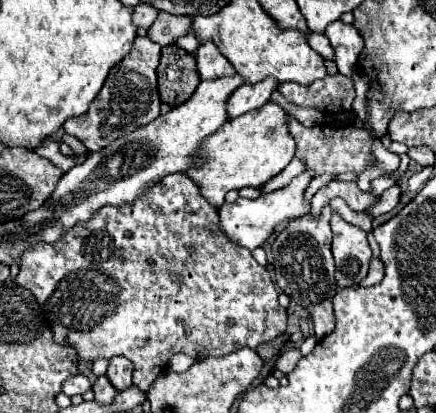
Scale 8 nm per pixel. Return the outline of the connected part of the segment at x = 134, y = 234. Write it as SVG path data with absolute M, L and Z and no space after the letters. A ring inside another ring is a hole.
M174 173L166 175L162 183L156 183L150 191L140 195L138 199L130 203L120 203L120 205L104 205L96 215L92 215L88 221L76 223L72 229L64 231L62 239L58 239L54 245L50 243L36 243L32 249L26 249L20 259L20 273L16 277L16 285L26 287L32 291L40 303L40 307L46 313L46 319L52 323L54 329L54 339L58 343L68 343L76 347L78 357L84 361L94 361L98 357L112 359L114 355L126 355L134 363L134 383L148 391L148 387L154 383L154 379L164 371L168 357L172 353L186 353L194 359L204 359L204 357L222 357L228 355L230 351L236 351L240 347L250 347L256 349L260 343L274 339L276 335L286 331L286 309L280 307L278 303L278 291L270 279L270 273L266 267L258 265L256 259L252 257L250 249L230 241L218 223L218 209L212 207L206 199L202 199L198 185L186 175L186 173Z

